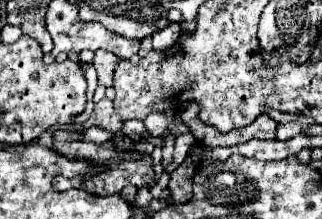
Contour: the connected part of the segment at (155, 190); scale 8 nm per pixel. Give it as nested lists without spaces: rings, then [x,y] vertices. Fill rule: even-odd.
[[[161,174],[161,178],[155,182],[155,186],[151,188],[151,194],[153,198],[169,198],[169,192],[167,192],[167,182],[169,182],[169,174]]]

